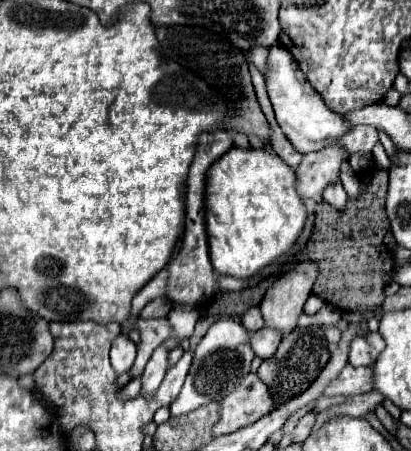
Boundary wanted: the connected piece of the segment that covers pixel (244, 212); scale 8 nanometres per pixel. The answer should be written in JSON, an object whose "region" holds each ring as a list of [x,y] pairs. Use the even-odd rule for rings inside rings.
{"region":[[[233,147],[209,167],[205,225],[211,265],[217,273],[251,277],[295,245],[305,219],[305,205],[295,191],[295,171],[275,151]]]}

